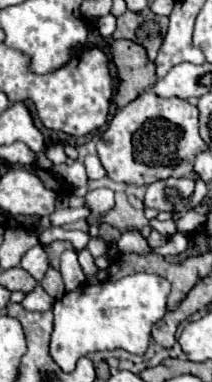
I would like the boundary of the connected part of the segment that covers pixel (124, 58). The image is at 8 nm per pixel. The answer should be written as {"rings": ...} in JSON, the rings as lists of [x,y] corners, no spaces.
{"rings":[[[129,39],[113,41],[111,55],[121,79],[115,97],[115,103],[121,109],[127,103],[131,103],[137,95],[149,91],[157,83],[157,73],[145,49],[141,49],[141,45],[137,45],[135,41]]]}

